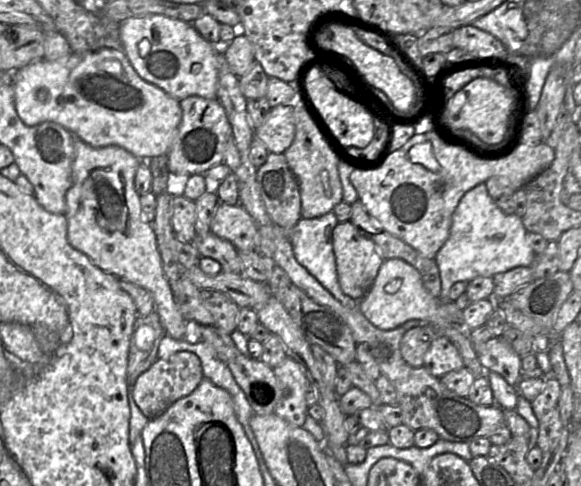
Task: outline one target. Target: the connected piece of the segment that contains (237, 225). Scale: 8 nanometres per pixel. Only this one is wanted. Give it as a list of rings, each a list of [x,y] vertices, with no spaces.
[[[219,203],[210,232],[231,242],[237,250],[258,251],[258,226],[240,204]]]

